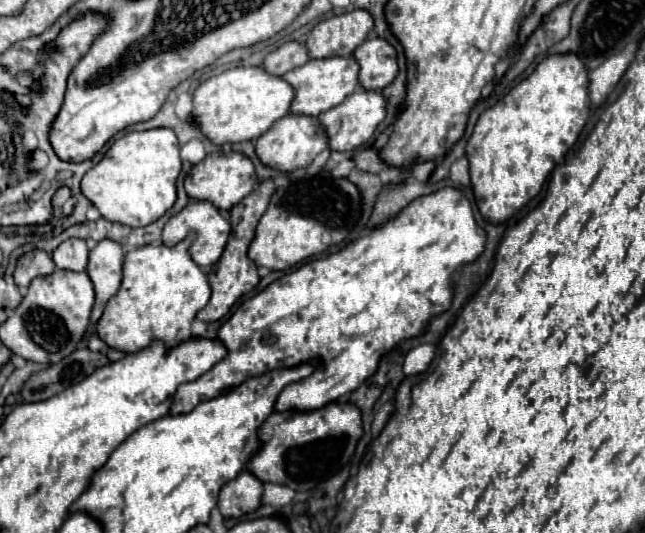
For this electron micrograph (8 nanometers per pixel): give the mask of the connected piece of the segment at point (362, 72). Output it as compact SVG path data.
M379 37L363 41L353 51L353 59L359 63L359 85L365 91L385 89L397 75L395 49Z

